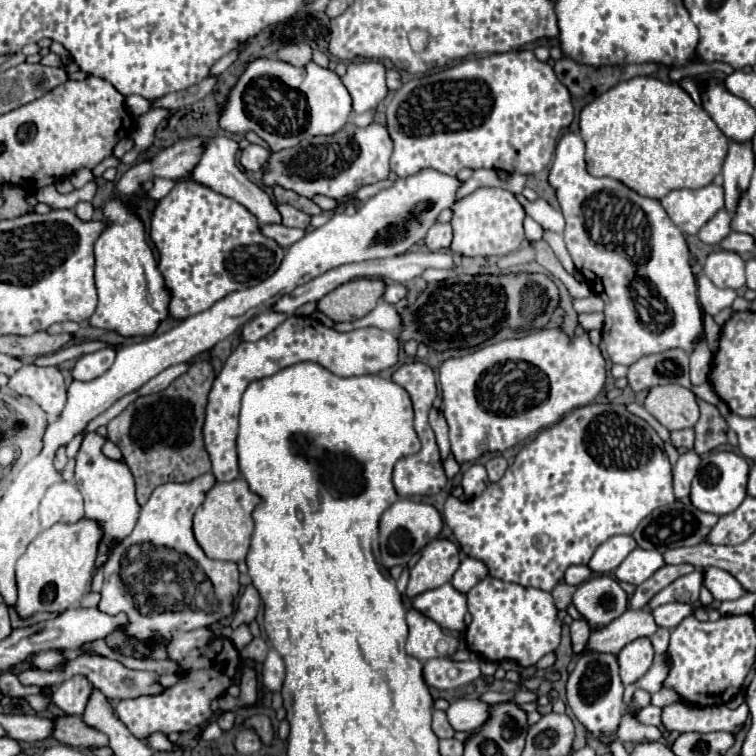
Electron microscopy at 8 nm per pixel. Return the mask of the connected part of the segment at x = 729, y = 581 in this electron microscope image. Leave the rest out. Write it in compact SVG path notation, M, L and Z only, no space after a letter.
M702 567L702 575L704 575L704 587L710 589L714 599L720 599L720 601L740 599L746 593L740 587L740 583L736 583L736 579L728 571L724 571L724 569Z

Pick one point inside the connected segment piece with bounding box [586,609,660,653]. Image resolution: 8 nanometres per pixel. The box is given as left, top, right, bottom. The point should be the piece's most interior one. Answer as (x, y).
(632, 625)

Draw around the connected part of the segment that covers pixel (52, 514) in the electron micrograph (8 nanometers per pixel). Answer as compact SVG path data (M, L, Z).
M72 483L52 485L40 503L40 521L44 527L54 523L76 523L84 517L82 495Z

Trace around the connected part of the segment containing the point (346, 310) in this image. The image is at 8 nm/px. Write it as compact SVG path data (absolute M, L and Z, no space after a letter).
M354 279L318 301L318 311L332 321L356 321L368 315L380 297L384 295L386 283L382 279Z

